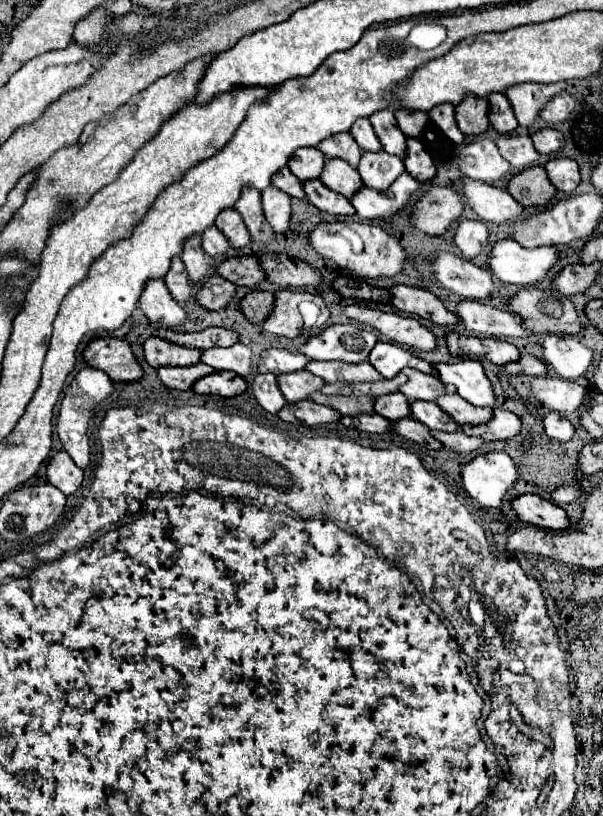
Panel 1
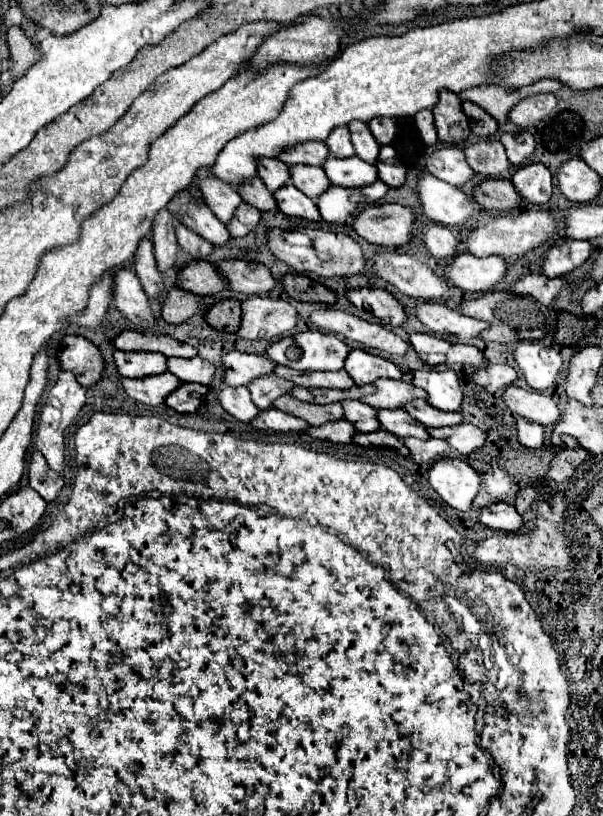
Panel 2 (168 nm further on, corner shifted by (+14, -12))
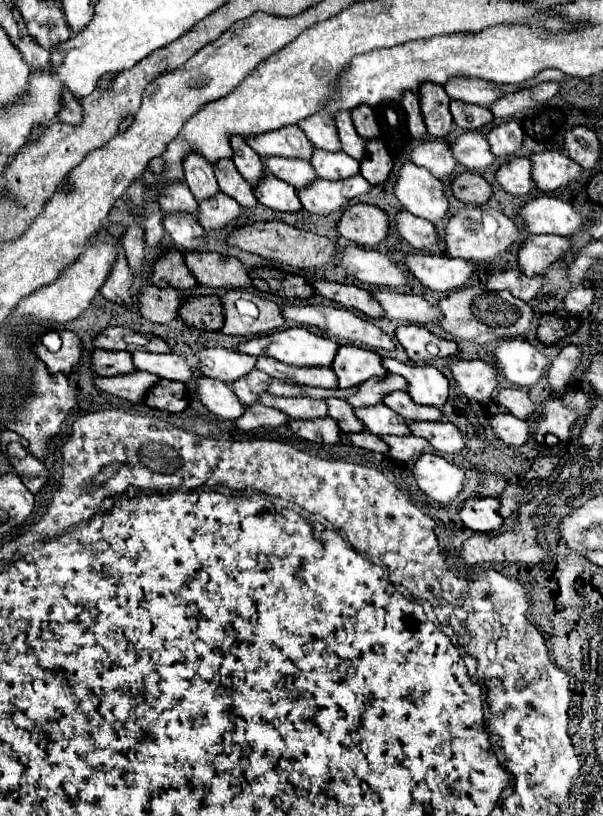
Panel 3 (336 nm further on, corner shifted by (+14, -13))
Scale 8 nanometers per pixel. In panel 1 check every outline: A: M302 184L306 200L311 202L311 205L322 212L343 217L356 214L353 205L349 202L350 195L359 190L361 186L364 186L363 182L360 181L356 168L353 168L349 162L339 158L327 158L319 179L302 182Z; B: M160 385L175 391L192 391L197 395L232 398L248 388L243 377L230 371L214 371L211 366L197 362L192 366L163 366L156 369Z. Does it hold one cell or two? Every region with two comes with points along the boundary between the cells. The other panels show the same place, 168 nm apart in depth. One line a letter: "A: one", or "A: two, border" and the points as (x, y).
A: two, border (318, 179), (333, 190), (348, 199)
B: two, border (214, 371), (203, 375), (191, 387), (192, 390)

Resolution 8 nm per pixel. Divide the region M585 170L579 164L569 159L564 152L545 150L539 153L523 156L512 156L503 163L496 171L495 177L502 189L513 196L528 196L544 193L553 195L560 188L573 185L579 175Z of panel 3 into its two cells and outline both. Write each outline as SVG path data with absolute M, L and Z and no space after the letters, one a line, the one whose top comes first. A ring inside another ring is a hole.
M545 150L528 155L531 161L531 177L536 183L537 193L553 195L560 188L573 185L585 170L569 159L564 152Z
M514 155L495 171L495 177L507 193L513 196L531 197L531 195L537 195L531 169L532 164L528 158Z

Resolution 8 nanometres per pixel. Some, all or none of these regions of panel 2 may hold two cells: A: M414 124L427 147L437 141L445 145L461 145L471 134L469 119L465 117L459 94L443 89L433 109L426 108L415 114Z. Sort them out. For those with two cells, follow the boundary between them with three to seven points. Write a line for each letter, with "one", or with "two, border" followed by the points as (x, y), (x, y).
A: two, border (432, 109), (434, 128), (439, 139)

